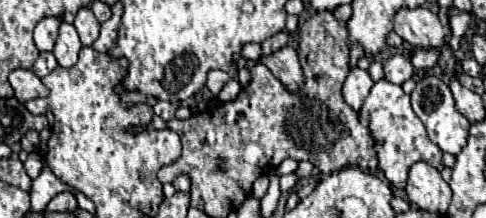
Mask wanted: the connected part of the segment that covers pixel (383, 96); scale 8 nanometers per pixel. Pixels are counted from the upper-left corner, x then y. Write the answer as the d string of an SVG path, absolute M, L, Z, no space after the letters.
M385 79L377 81L369 93L369 97L365 99L361 111L359 111L359 119L371 129L371 135L375 139L375 151L379 157L379 167L385 173L385 179L395 185L395 187L405 187L407 181L407 171L409 165L413 165L415 161L427 161L429 165L443 169L441 165L441 149L427 137L425 125L421 123L421 119L413 113L411 105L409 105L409 95L401 89L401 85L393 85Z

